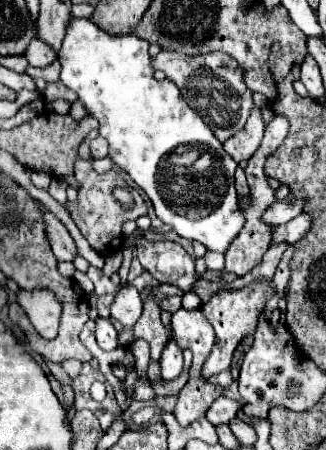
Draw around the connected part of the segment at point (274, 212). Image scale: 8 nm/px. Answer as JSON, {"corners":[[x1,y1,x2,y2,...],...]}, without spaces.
{"corners":[[281,200,281,202,273,202,273,204,265,210,263,220,265,220,265,224,269,224,269,226,279,226,279,224,285,224,285,222,293,220,299,212,301,212,301,202,295,202,295,204,289,202,289,204,287,204,285,200]]}

